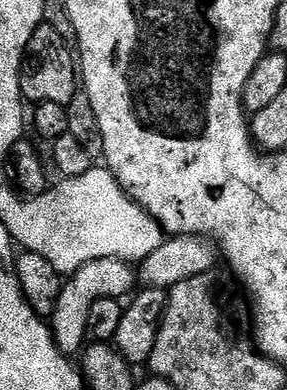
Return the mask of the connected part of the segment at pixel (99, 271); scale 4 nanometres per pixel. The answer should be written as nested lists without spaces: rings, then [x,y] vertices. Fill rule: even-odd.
[[[122,259],[92,261],[81,267],[74,275],[69,276],[62,284],[60,301],[56,301],[56,309],[52,316],[54,343],[62,350],[63,355],[74,357],[83,350],[84,344],[87,342],[88,309],[92,309],[92,305],[96,305],[96,301],[101,299],[121,300],[122,295],[129,296],[135,287],[135,268]]]

